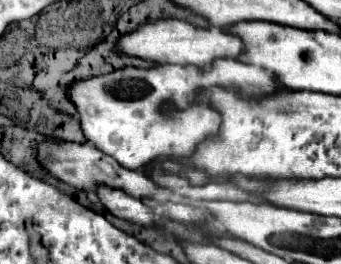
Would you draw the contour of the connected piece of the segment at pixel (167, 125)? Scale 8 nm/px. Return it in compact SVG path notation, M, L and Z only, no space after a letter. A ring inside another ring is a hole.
M216 58L206 68L162 64L154 68L118 68L108 74L80 78L66 86L66 98L76 106L86 142L134 170L156 156L190 156L194 146L218 130L218 112L206 104L194 104L182 112L162 112L162 102L172 94L194 94L200 88L232 86L246 96L258 96L282 88L274 76L258 66L230 58Z

